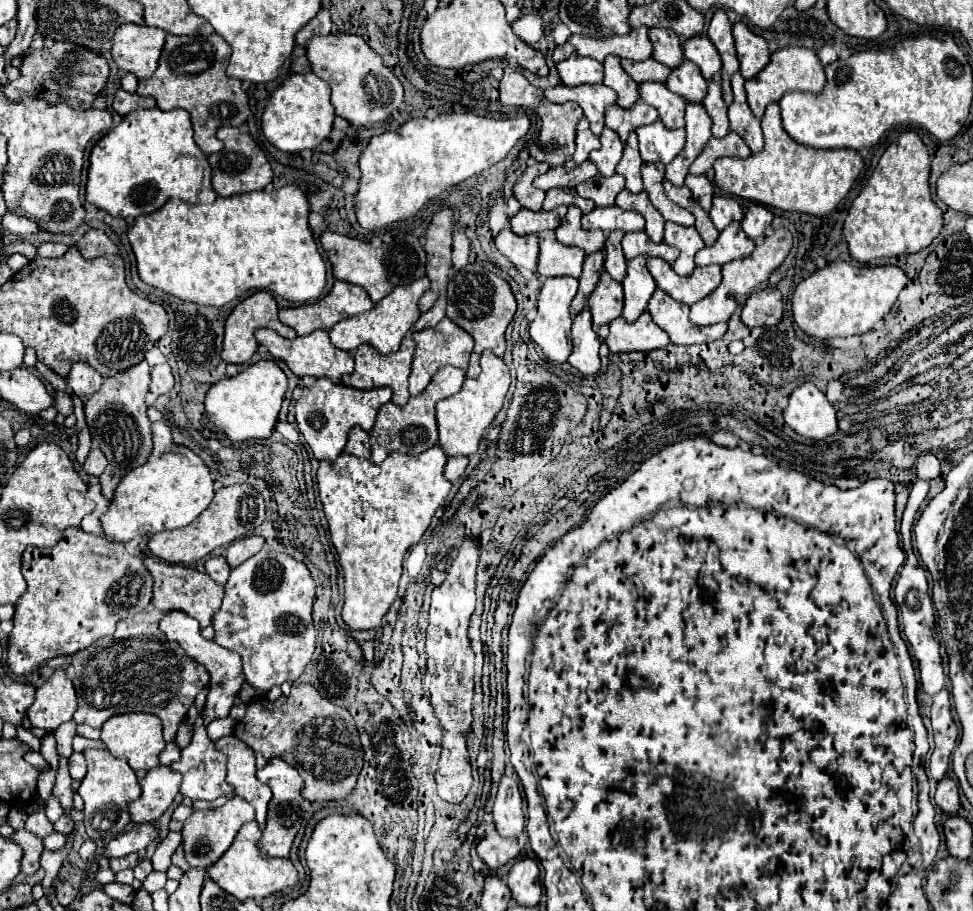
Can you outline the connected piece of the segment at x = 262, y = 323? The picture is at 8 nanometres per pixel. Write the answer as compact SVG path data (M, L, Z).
M256 292L252 296L248 296L246 300L242 300L234 310L232 314L228 316L228 322L226 322L226 332L224 332L224 346L222 346L222 358L224 362L232 362L232 364L246 364L258 350L258 342L254 338L254 332L258 328L270 328L270 330L276 330L280 336L288 338L288 340L294 340L296 338L296 330L282 324L278 320L278 304L274 300L272 294L268 292Z

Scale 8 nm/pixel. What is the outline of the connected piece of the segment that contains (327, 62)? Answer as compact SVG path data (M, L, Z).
M330 34L324 38L312 38L306 46L308 60L314 74L326 80L332 88L332 104L336 116L348 120L352 126L372 126L388 122L392 112L404 108L404 86L384 66L382 58L356 34Z

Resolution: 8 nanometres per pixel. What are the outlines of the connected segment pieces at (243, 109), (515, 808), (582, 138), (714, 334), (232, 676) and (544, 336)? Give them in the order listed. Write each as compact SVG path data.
M170 36L158 60L158 70L148 80L140 80L138 94L152 96L160 110L184 108L190 112L194 124L194 140L204 154L220 152L222 142L216 138L220 126L240 126L250 116L248 96L242 90L240 80L226 76L226 66L230 60L232 48L228 42L218 36Z
M502 776L492 814L494 814L496 830L500 836L518 838L524 832L526 818L524 818L522 796L520 796L520 788L516 780Z
M582 118L580 120L580 126L576 128L576 152L574 156L564 164L566 170L572 170L574 166L580 166L584 160L588 160L588 154L592 150L600 148L600 140L590 132L590 126L588 126L588 120Z
M656 290L656 294L650 298L648 310L652 314L652 320L668 332L668 336L674 344L712 342L712 340L722 338L728 330L728 326L724 322L720 322L716 326L706 326L706 328L692 326L692 322L688 320L690 308L682 302L676 302L662 290Z
M172 610L166 612L160 618L160 630L166 634L166 638L170 642L176 642L188 656L196 658L200 664L206 666L208 674L210 674L210 686L208 686L208 700L206 700L206 708L202 712L202 718L206 724L210 724L214 718L226 718L230 708L234 706L234 700L238 696L238 692L244 686L244 674L242 674L242 662L240 662L240 654L216 644L214 640L206 640L200 634L200 624L190 618L188 614L180 612L180 610Z
M548 278L540 290L538 296L538 314L534 322L530 324L530 338L542 348L544 356L550 362L564 364L568 356L572 354L572 344L568 340L568 330L572 326L572 316L570 316L570 302L578 292L578 280L576 278Z

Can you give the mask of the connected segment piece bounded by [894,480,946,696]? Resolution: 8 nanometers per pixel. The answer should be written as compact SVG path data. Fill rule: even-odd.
M918 480L910 492L904 516L902 516L902 524L900 524L900 532L902 532L902 544L904 544L904 552L906 552L906 564L902 566L900 578L896 582L894 588L894 598L898 602L900 608L900 616L902 616L902 624L904 624L904 634L910 642L910 648L918 660L918 668L920 668L920 682L922 682L922 690L930 696L936 696L942 688L944 688L944 668L942 668L942 660L940 660L940 644L934 638L934 629L936 625L935 609L932 598L928 594L928 580L924 574L922 564L918 562L918 558L914 552L912 539L912 526L916 512L920 508L920 504L926 500L928 494L928 482Z

